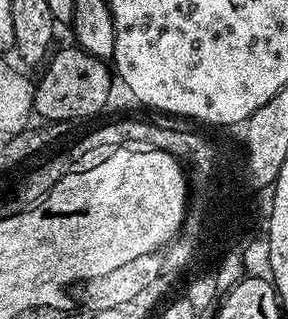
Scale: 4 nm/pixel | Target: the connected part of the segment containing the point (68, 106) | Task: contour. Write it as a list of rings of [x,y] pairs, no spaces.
[[[70,46],[60,51],[57,49],[45,65],[45,72],[34,88],[33,111],[44,117],[45,121],[67,121],[74,122],[76,118],[86,118],[98,113],[108,102],[112,90],[114,78],[109,65],[100,58],[86,53],[77,46]]]

